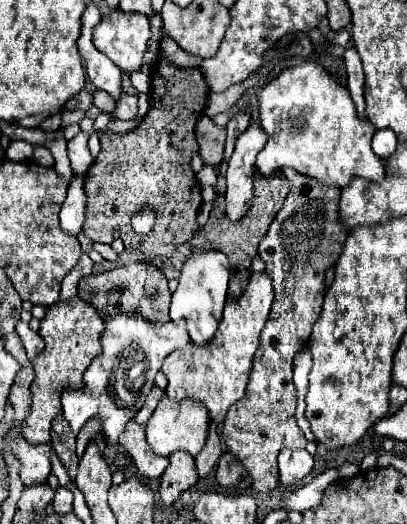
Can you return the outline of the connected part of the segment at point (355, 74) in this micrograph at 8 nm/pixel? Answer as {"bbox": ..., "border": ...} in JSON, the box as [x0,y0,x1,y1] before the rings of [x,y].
{"bbox":[345,48,367,120],"border":[[[349,48],[345,52],[345,64],[347,64],[347,74],[349,74],[349,94],[357,106],[357,114],[361,120],[367,120],[365,116],[365,98],[363,98],[363,86],[365,86],[365,74],[361,68],[361,58],[355,48]]]}

